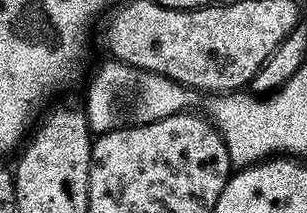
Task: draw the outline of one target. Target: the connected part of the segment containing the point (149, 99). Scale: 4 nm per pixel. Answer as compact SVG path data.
M109 60L98 70L98 76L91 82L86 92L84 113L90 125L91 135L107 134L123 121L122 94L134 97L134 114L139 123L155 122L173 114L181 114L187 109L187 87L165 78L162 74L152 74L145 70L135 70L117 60Z

